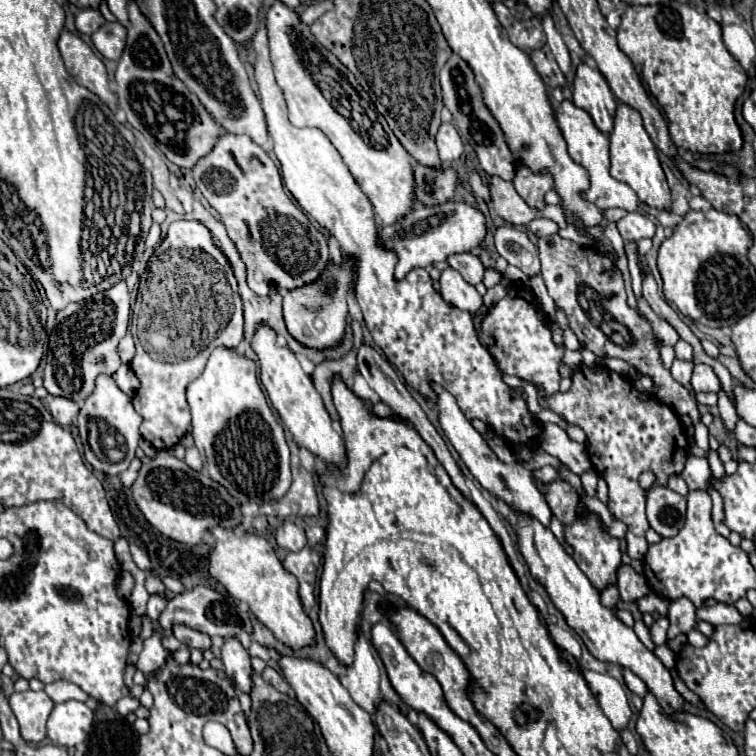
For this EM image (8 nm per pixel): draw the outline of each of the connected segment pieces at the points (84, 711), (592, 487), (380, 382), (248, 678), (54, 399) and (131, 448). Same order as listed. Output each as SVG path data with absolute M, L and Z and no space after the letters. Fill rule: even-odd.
M76 700L56 704L48 718L48 738L64 748L74 748L84 742L92 730L94 712Z
M584 472L584 474L580 476L580 480L582 480L582 486L584 486L586 494L588 494L588 496L594 496L594 494L596 494L596 480L598 480L596 472Z
M362 346L360 348L360 352L358 352L358 370L360 370L360 374L364 376L364 380L368 382L368 386L380 396L380 400L382 402L386 402L388 406L392 406L392 410L396 410L396 414L398 416L402 416L404 420L408 420L416 430L418 430L418 434L420 434L420 438L434 450L434 454L436 454L436 458L438 458L438 462L444 466L444 470L448 472L448 476L450 476L450 480L452 480L452 484L468 498L468 500L472 500L472 494L470 494L470 488L466 486L466 480L464 480L464 476L462 476L462 472L460 472L460 468L458 468L458 464L456 464L456 460L452 458L452 454L450 454L450 450L446 448L446 444L444 444L444 440L442 440L442 436L438 434L438 430L432 426L432 422L426 418L426 414L424 414L424 410L420 408L420 404L412 398L412 394L408 392L408 388L406 388L406 384L404 382L400 382L400 378L398 378L398 374L396 374L396 370L390 366L390 362L386 360L386 358L382 358L374 348L370 348L370 346Z
M230 638L230 640L224 642L224 646L222 646L222 664L224 664L226 676L232 682L234 690L250 694L254 670L250 666L250 654L238 642L238 638Z
M50 394L46 398L48 398L48 410L52 418L60 426L70 426L78 414L78 404L72 402L70 398L60 398L60 396L50 396Z
M100 374L100 376L96 378L96 388L94 388L94 392L84 400L84 404L80 406L80 414L78 414L78 430L80 430L80 438L82 438L82 442L84 442L84 452L86 452L88 462L90 462L96 470L100 470L100 472L104 472L104 474L118 474L118 472L126 470L126 468L130 466L130 462L134 460L134 452L136 452L138 442L140 442L140 430L138 430L140 424L142 424L140 414L134 410L130 398L118 388L114 376L110 376L110 374ZM90 418L102 418L102 420L106 420L108 426L114 426L114 428L126 438L126 448L128 448L128 450L126 450L126 458L124 458L122 462L108 462L108 460L100 460L98 456L94 456L94 452L90 450L90 446L88 446L88 442L86 442L86 434L88 434L86 426L88 426L88 420L90 420Z

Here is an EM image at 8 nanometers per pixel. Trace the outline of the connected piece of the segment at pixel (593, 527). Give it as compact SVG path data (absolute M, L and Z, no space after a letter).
M588 512L586 516L576 516L572 524L564 524L564 542L572 548L572 556L578 562L578 568L588 576L588 580L596 586L596 590L604 590L610 584L616 584L616 570L622 564L620 560L620 540L612 538L600 522L596 512Z

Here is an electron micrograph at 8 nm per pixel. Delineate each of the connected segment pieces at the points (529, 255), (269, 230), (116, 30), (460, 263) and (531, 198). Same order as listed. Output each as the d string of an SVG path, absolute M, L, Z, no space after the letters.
M502 226L496 230L496 250L508 264L520 268L526 276L540 274L540 260L536 254L536 246L528 240L526 232L520 232L514 226Z
M226 134L212 154L196 164L192 174L202 196L220 214L228 236L240 250L248 266L248 286L256 294L292 290L320 276L328 262L326 236L284 194L278 166L250 136Z
M106 22L96 34L92 34L92 42L104 58L118 62L126 46L126 30L122 24Z
M462 252L462 254L456 254L456 256L450 256L448 258L448 264L454 268L454 270L460 270L462 278L476 286L482 282L484 278L484 264L480 262L478 256L472 256L470 252Z
M518 162L514 176L516 176L516 178L514 178L512 182L514 182L516 192L522 196L522 200L524 200L530 208L542 210L542 208L546 206L544 194L554 188L552 174L534 172L534 170L530 170L526 164Z

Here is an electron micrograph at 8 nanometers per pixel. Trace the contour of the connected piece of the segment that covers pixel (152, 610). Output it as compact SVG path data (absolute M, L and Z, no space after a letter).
M150 596L146 616L152 620L154 628L158 628L158 616L162 614L162 610L164 610L164 608L166 608L166 600L164 600L164 598L160 598L160 596Z

